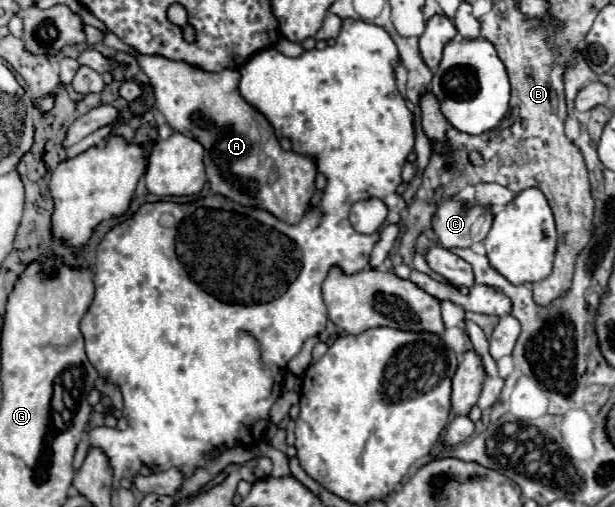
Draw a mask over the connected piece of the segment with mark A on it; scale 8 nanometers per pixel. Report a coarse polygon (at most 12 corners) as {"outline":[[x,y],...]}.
{"outline":[[137,56],[155,106],[203,144],[215,194],[301,220],[315,162],[285,152],[237,70]]}

